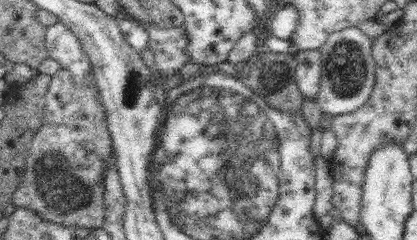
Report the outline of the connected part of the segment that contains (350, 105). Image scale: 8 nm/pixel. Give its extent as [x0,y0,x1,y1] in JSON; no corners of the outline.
[315,26,376,117]

